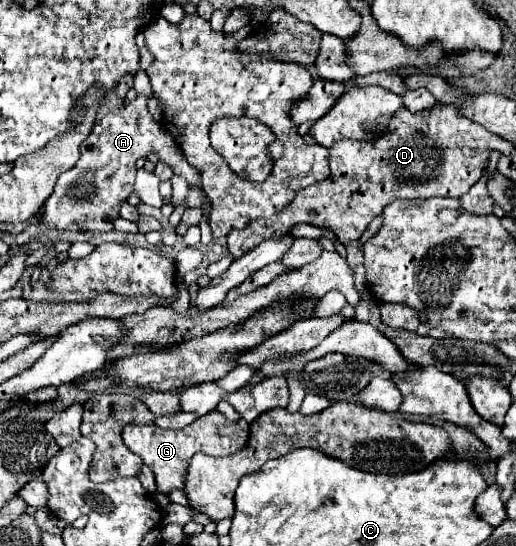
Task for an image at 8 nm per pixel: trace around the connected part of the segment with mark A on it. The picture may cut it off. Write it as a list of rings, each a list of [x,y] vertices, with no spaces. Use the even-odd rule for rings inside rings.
[[[143,94],[131,102],[125,100],[119,108],[109,110],[81,144],[79,162],[69,172],[59,176],[53,194],[43,206],[45,226],[55,230],[113,230],[113,222],[119,218],[121,202],[125,202],[133,192],[137,170],[135,162],[148,157],[151,152],[157,152],[159,160],[167,162],[175,174],[187,178],[189,186],[199,186],[197,170],[187,164],[175,138],[163,130],[165,126],[155,122],[149,114],[147,96]]]

